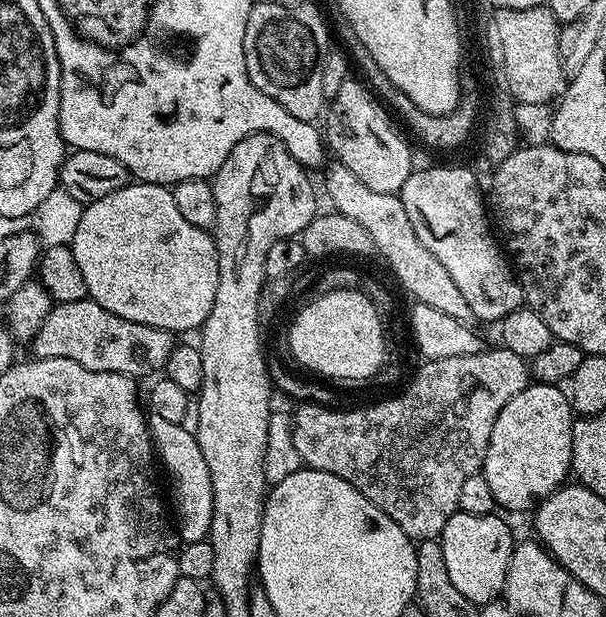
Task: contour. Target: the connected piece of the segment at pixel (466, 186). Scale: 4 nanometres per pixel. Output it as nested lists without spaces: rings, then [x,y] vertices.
[[[440,163],[430,170],[413,172],[398,195],[410,223],[414,223],[414,232],[422,239],[422,247],[446,267],[477,322],[498,323],[525,304],[522,287],[490,224],[485,194],[480,194],[480,185],[470,170]]]

